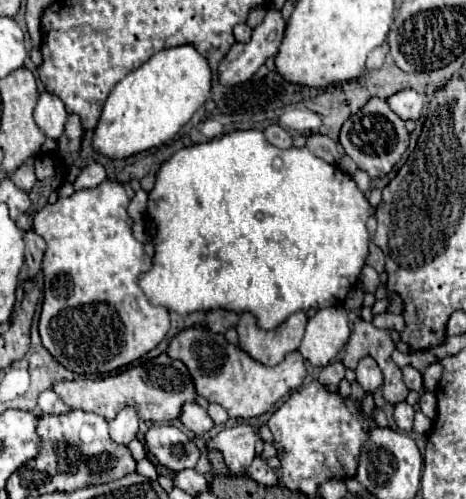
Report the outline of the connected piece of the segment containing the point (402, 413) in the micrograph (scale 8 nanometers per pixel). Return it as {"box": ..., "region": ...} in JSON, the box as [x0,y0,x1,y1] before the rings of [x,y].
{"box":[393,401,415,431],"region":[[[404,401],[395,405],[393,417],[395,417],[395,423],[397,423],[397,427],[401,431],[411,431],[411,427],[413,427],[413,415],[415,415],[415,411],[413,411],[413,407],[409,403]]]}

